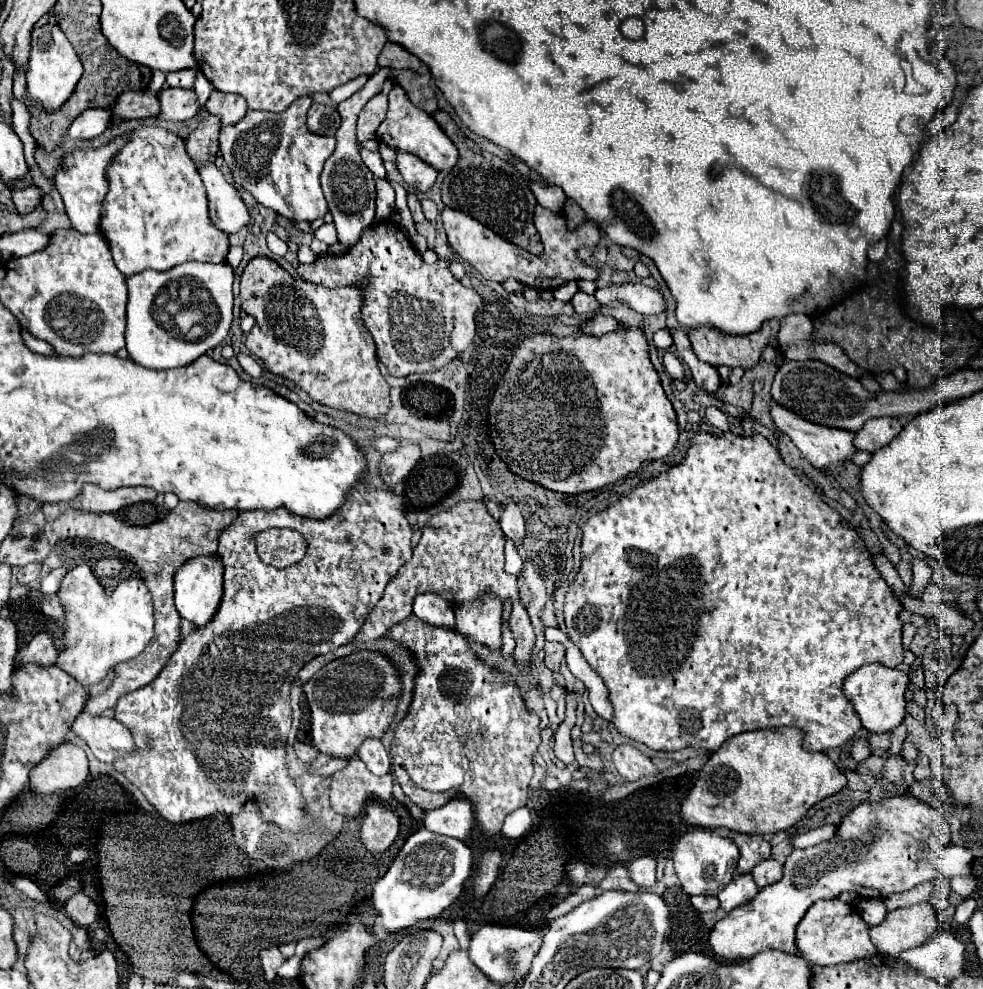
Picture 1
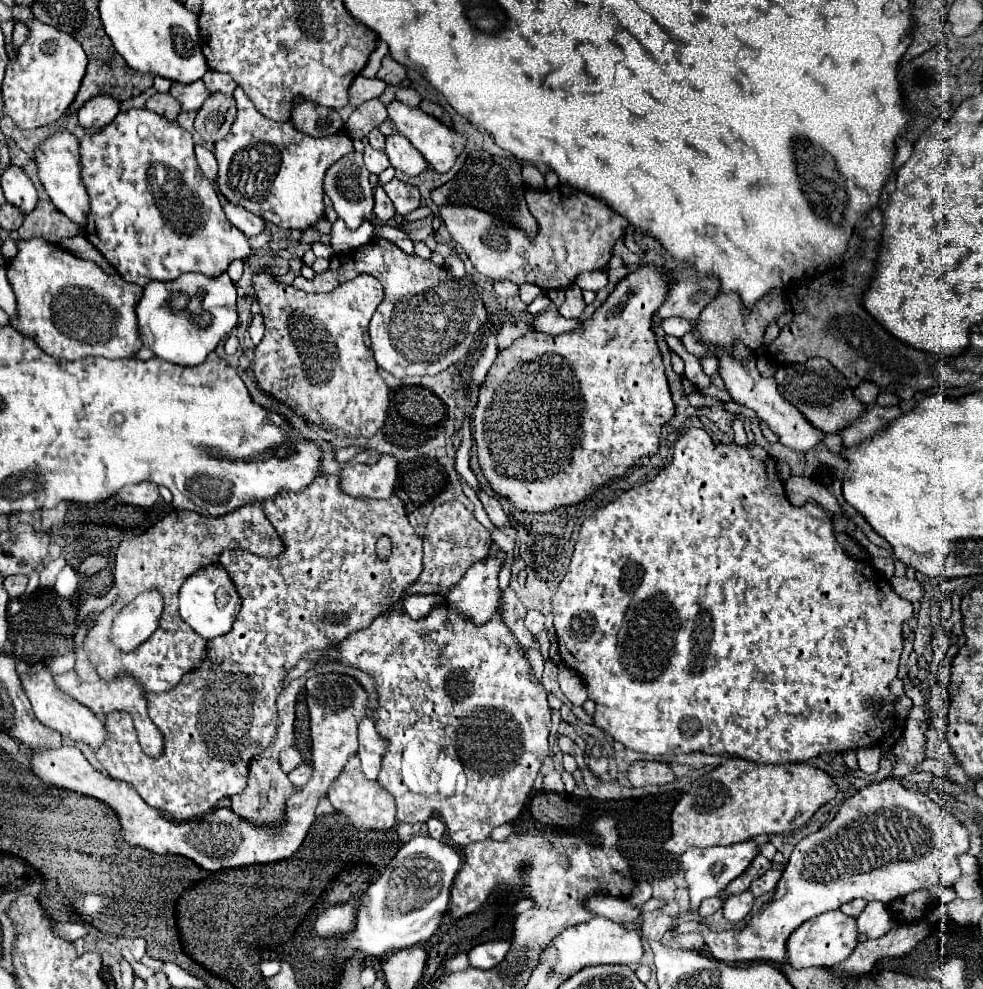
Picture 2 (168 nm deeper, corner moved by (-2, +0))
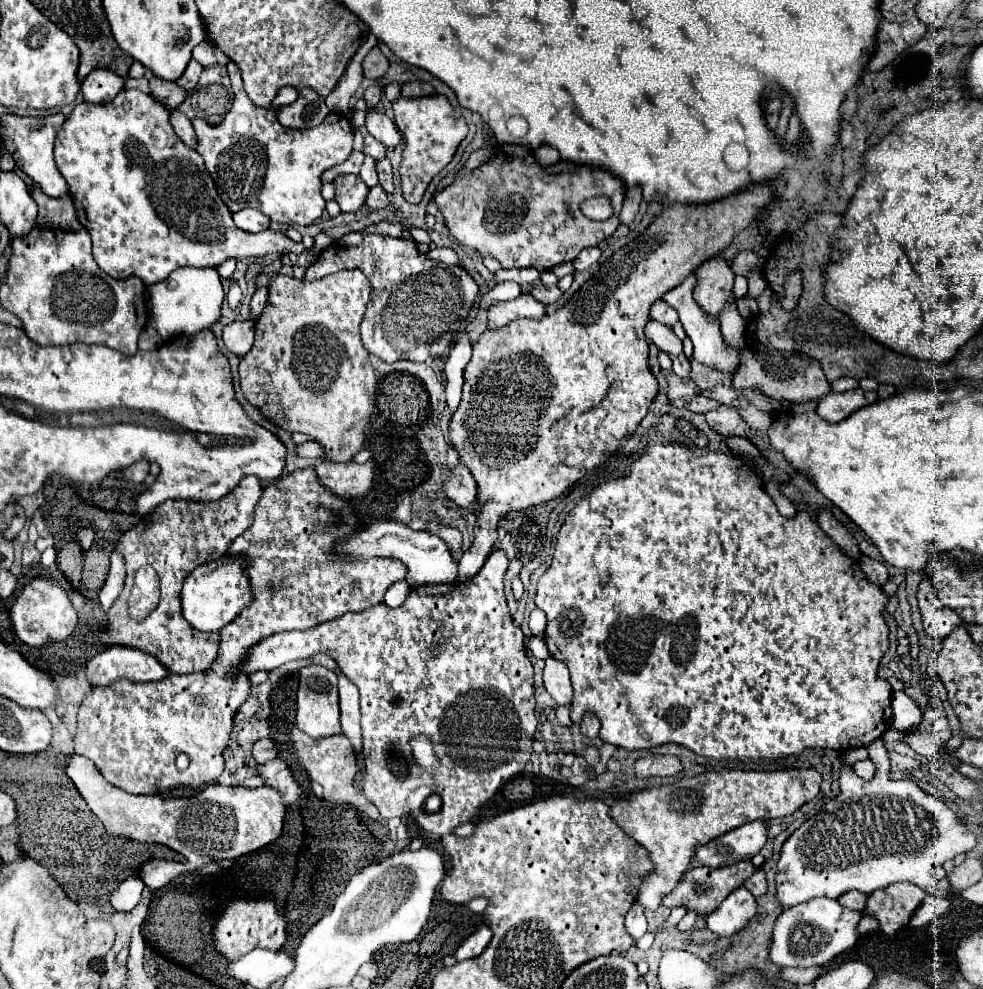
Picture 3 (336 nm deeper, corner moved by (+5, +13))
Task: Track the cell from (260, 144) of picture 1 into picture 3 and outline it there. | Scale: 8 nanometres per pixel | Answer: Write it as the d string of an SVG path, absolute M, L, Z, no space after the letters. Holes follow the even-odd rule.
M229 61L227 69L235 95L231 111L219 125L209 125L199 117L191 121L197 133L197 153L205 159L207 171L217 183L219 197L233 213L245 207L255 207L271 217L271 221L311 225L325 211L321 175L349 159L353 151L353 127L343 115L329 113L319 127L287 129L279 123L276 113L281 106L293 103L299 92L291 86L283 87L271 107L257 107L243 89L239 67ZM245 115L247 125L243 123Z

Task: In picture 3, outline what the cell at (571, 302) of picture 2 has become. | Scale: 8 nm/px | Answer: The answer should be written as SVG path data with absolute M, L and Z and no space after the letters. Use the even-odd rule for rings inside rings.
M537 285L537 287L531 287L529 289L529 295L533 295L539 303L545 303L545 305L551 305L555 303L559 297L561 297L561 291L559 287L545 287L545 285Z

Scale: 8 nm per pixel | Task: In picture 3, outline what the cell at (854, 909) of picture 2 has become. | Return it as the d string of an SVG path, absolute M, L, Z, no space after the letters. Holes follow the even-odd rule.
M849 891L849 893L843 893L837 901L843 905L843 907L847 907L847 909L857 909L857 911L861 911L861 907L865 905L865 893L859 893L859 891Z

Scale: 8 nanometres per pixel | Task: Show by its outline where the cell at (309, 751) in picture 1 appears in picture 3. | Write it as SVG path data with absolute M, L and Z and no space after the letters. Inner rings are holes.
M259 739L259 741L255 743L255 747L251 747L251 755L253 755L253 759L255 759L259 765L263 765L263 763L267 763L267 761L271 761L271 759L277 757L275 743L273 743L271 739Z

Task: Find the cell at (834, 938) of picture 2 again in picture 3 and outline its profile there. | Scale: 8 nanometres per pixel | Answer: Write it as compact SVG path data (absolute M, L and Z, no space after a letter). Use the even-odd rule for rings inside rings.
M811 899L807 903L785 909L773 927L771 937L771 961L779 967L821 967L829 963L839 953L851 949L859 937L857 923L861 919L859 911L845 909L835 899Z

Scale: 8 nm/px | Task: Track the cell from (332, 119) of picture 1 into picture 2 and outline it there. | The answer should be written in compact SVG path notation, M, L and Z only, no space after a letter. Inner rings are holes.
M310 100L302 102L300 106L296 106L292 110L292 122L300 132L314 136L314 138L332 136L332 134L340 132L344 126L344 122L336 110L316 106Z

